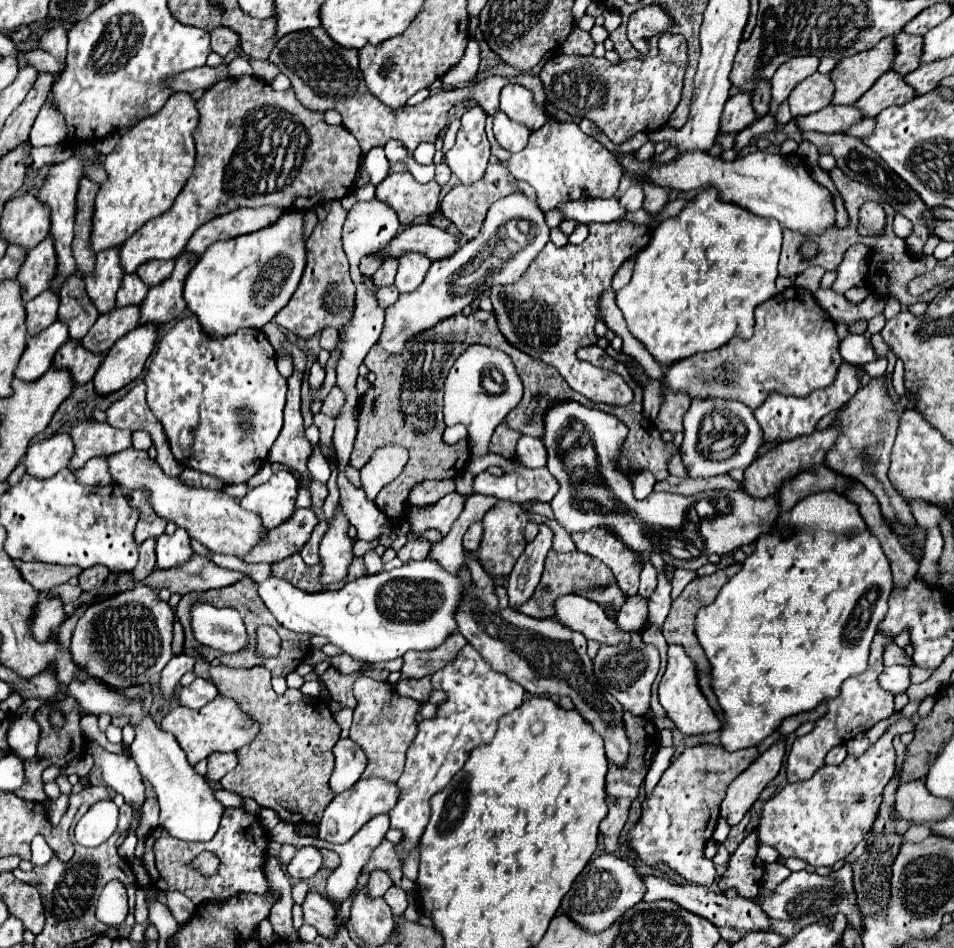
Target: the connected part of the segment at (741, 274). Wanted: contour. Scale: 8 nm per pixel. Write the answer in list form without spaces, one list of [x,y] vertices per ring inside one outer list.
[[[714,187],[692,197],[680,215],[662,221],[648,247],[636,255],[632,281],[616,293],[616,305],[624,313],[628,331],[646,345],[654,359],[670,365],[698,351],[712,351],[728,343],[734,335],[748,339],[754,329],[754,307],[776,295],[776,265],[782,245],[782,227],[778,221],[758,217],[744,207],[722,201]]]

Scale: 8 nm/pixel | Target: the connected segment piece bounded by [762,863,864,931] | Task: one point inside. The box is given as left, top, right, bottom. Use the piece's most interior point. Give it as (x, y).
(805, 897)

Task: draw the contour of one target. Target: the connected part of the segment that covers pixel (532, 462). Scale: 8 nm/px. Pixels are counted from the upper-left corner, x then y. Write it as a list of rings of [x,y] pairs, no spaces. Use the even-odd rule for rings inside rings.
[[[522,435],[518,439],[518,445],[516,445],[516,459],[522,461],[530,469],[544,467],[546,465],[546,449],[544,449],[540,439]]]

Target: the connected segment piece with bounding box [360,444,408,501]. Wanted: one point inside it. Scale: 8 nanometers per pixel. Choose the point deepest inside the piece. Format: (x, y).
(387, 463)

